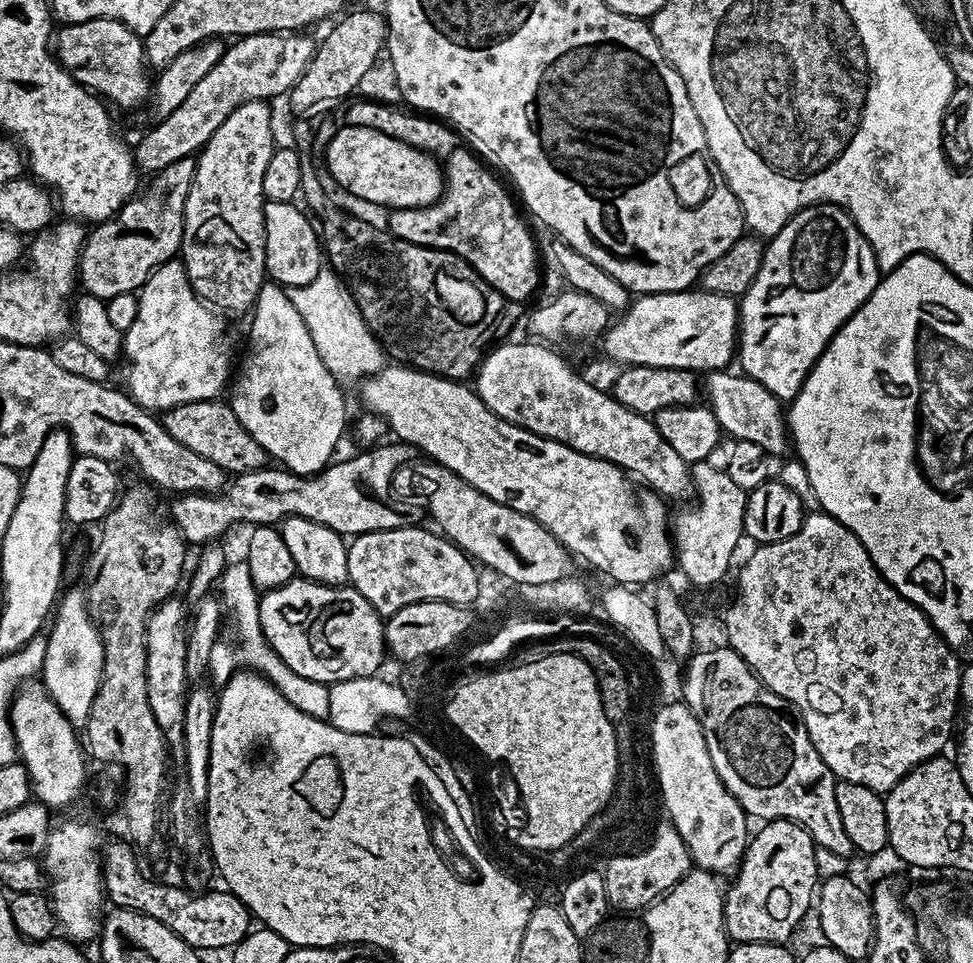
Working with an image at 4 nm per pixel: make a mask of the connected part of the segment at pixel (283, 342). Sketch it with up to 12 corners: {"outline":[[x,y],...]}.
{"outline":[[288,289],[250,309],[238,422],[299,476],[328,467],[344,396]]}

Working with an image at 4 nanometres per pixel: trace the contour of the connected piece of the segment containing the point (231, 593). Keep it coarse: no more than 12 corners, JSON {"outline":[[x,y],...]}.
{"outline":[[248,562],[218,581],[232,634],[211,647],[211,689],[239,668],[267,677],[302,713],[327,719],[329,687],[295,674],[264,636]]}

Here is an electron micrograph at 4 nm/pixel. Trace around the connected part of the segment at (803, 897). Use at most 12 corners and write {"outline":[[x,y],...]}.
{"outline":[[761,823],[724,894],[736,944],[787,945],[814,904],[804,825]]}

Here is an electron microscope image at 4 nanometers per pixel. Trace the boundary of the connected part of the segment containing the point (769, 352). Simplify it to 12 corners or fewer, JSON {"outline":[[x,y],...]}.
{"outline":[[837,204],[767,241],[739,297],[739,371],[798,394],[870,298],[876,255]]}

